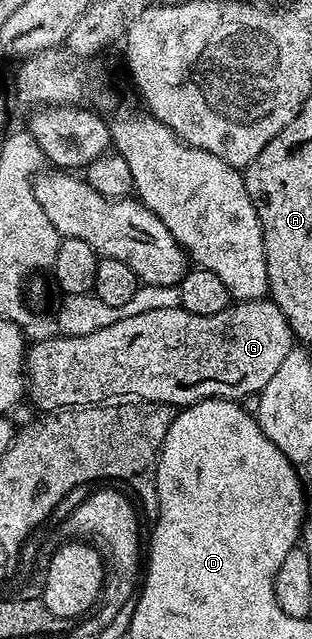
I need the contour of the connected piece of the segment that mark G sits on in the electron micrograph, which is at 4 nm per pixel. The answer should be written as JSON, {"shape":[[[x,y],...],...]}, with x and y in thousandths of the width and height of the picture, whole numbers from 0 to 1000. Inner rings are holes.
{"shape":[[[862,468],[821,471],[766,471],[744,474],[705,493],[615,493],[615,487],[590,487],[577,480],[526,480],[526,487],[462,487],[462,493],[420,493],[413,499],[385,499],[385,505],[359,505],[359,512],[333,512],[333,518],[295,518],[295,524],[266,527],[157,527],[138,534],[106,535],[83,548],[77,590],[90,598],[90,628],[122,643],[170,643],[176,640],[234,640],[256,634],[321,634],[356,624],[452,624],[497,628],[561,637],[622,634],[635,628],[663,628],[702,621],[721,628],[763,628],[776,621],[811,623],[897,581],[897,568],[923,557],[923,549],[946,545],[949,529],[929,515],[910,487],[885,473]]]}

